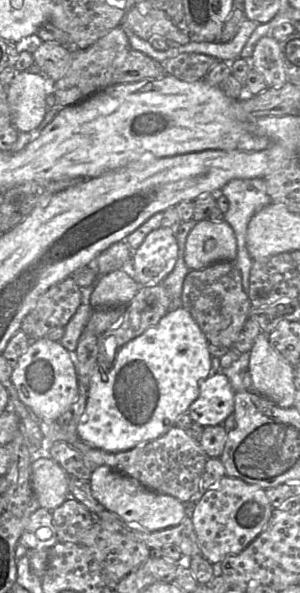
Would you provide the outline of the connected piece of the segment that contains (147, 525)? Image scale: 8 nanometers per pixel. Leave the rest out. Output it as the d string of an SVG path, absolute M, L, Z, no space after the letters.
M99 466L93 470L89 483L94 498L105 509L119 515L125 522L137 523L149 531L177 526L187 516L183 502L173 496L152 491L136 479L109 466Z

